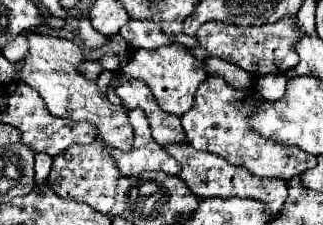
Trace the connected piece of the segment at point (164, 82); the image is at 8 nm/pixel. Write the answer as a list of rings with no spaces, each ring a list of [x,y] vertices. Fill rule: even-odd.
[[[164,45],[160,49],[138,49],[132,61],[124,69],[120,69],[118,75],[146,81],[154,97],[158,99],[158,105],[166,113],[172,113],[178,117],[192,107],[196,89],[202,85],[202,81],[208,79],[208,73],[204,71],[204,61],[196,61],[196,57],[188,53],[188,47],[182,47],[182,45]]]

